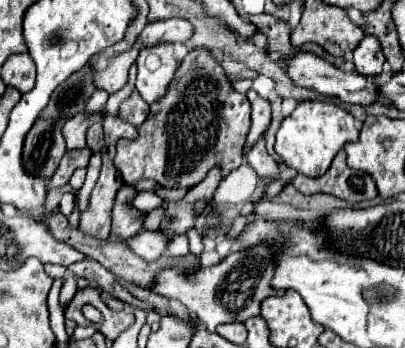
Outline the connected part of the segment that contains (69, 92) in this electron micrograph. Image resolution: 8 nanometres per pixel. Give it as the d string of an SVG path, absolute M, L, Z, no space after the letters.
M93 55L85 65L83 69L75 71L65 83L61 83L55 91L53 91L53 97L49 101L49 105L41 111L41 115L37 117L35 125L31 127L31 131L27 133L27 139L25 139L25 147L23 147L23 163L27 167L27 171L31 171L33 175L39 175L43 179L51 177L53 171L57 169L63 153L65 153L65 137L63 137L63 125L67 119L71 119L73 115L77 115L79 111L85 111L85 105L89 101L89 97L95 93L95 69L93 69L93 59L99 57Z

